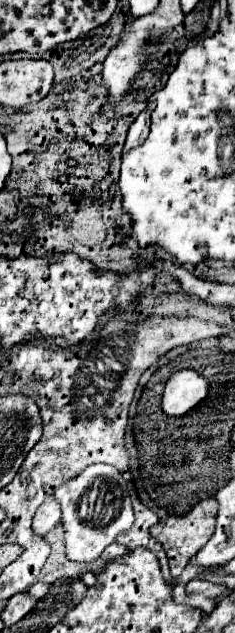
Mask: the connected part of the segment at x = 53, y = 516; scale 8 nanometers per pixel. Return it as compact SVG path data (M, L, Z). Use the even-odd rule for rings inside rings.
M48 497L36 511L34 515L34 523L32 523L32 529L36 535L46 535L50 529L56 527L56 523L60 521L60 507L58 507L58 501L54 497Z

